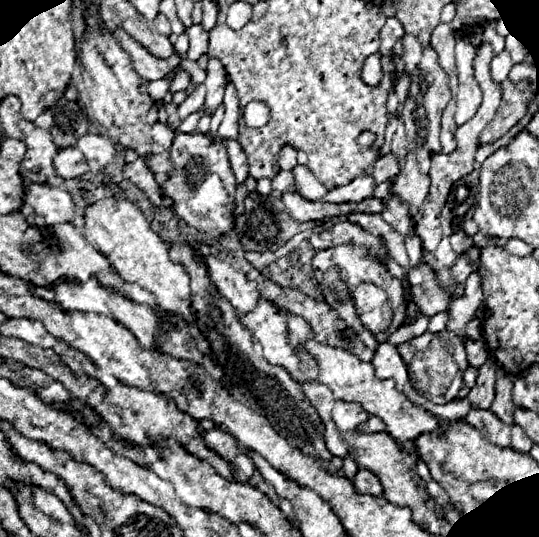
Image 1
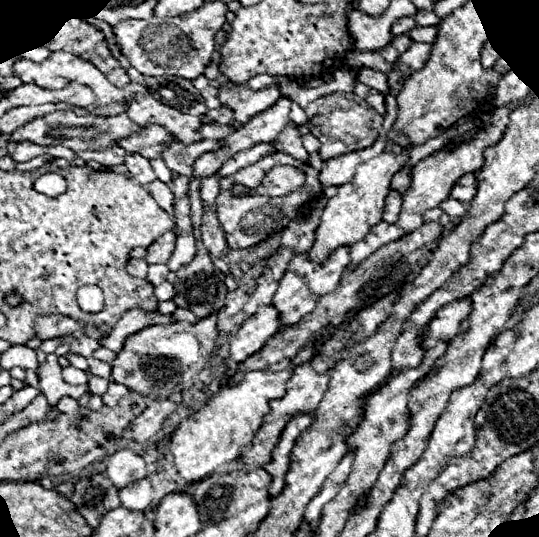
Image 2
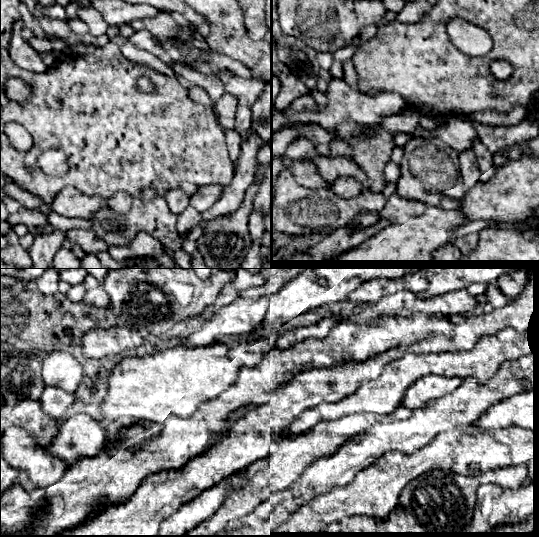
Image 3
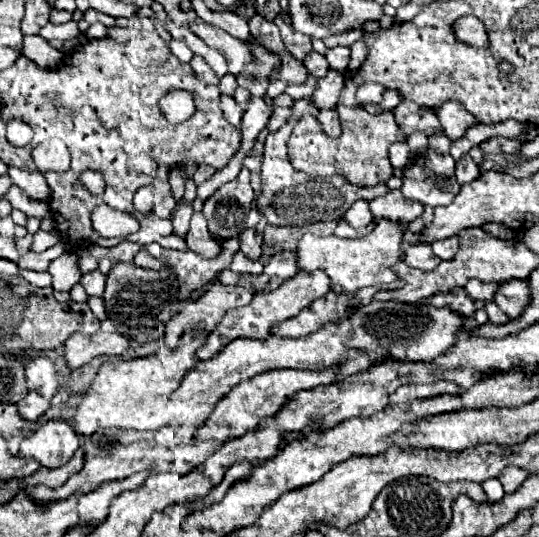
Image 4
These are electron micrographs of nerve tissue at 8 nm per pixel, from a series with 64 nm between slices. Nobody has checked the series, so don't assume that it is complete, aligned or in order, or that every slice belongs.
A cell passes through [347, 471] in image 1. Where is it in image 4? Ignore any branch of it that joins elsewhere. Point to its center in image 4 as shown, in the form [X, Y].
[496, 316]

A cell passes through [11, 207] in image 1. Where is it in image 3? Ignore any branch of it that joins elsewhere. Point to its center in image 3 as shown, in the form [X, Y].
[20, 450]

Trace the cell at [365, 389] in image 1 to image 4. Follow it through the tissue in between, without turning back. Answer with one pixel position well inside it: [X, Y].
[367, 261]

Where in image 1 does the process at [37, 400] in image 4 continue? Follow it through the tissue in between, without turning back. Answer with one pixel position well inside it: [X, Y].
[69, 163]

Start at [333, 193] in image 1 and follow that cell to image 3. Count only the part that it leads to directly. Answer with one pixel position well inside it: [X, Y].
[234, 139]

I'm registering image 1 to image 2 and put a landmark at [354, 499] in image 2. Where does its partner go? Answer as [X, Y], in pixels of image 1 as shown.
[57, 378]

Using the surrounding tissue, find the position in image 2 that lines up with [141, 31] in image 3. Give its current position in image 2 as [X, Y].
[22, 140]

